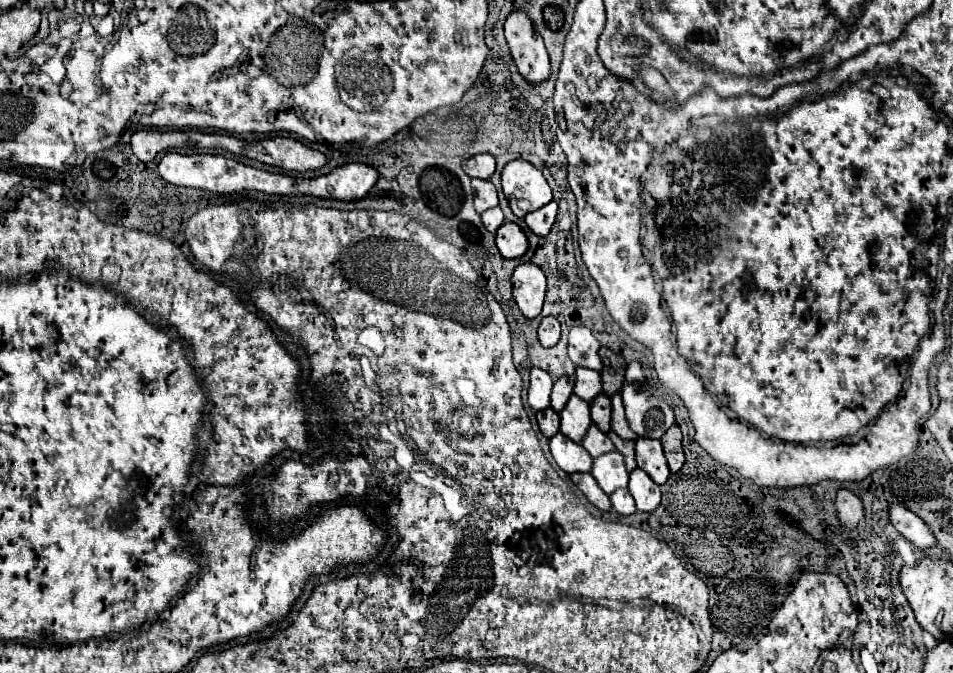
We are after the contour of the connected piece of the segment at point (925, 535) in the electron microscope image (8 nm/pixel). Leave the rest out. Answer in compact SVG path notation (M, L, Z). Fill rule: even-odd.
M889 504L889 520L917 548L935 546L935 536L931 534L931 530L923 524L923 520L917 514L907 510L905 506Z

